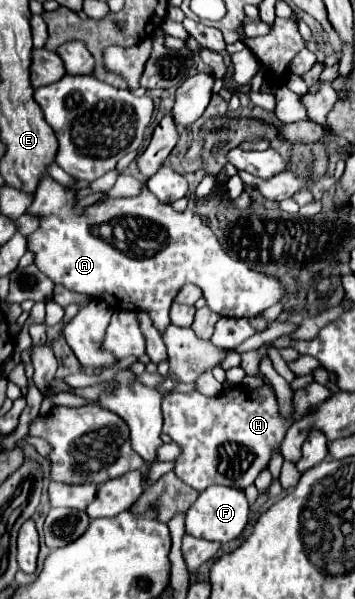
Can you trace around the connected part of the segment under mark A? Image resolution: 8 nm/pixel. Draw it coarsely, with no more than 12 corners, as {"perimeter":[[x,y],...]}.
{"perimeter":[[44,177],[26,213],[54,283],[150,313],[202,289],[254,317],[278,277],[232,259],[192,207],[138,197],[80,207]]}

